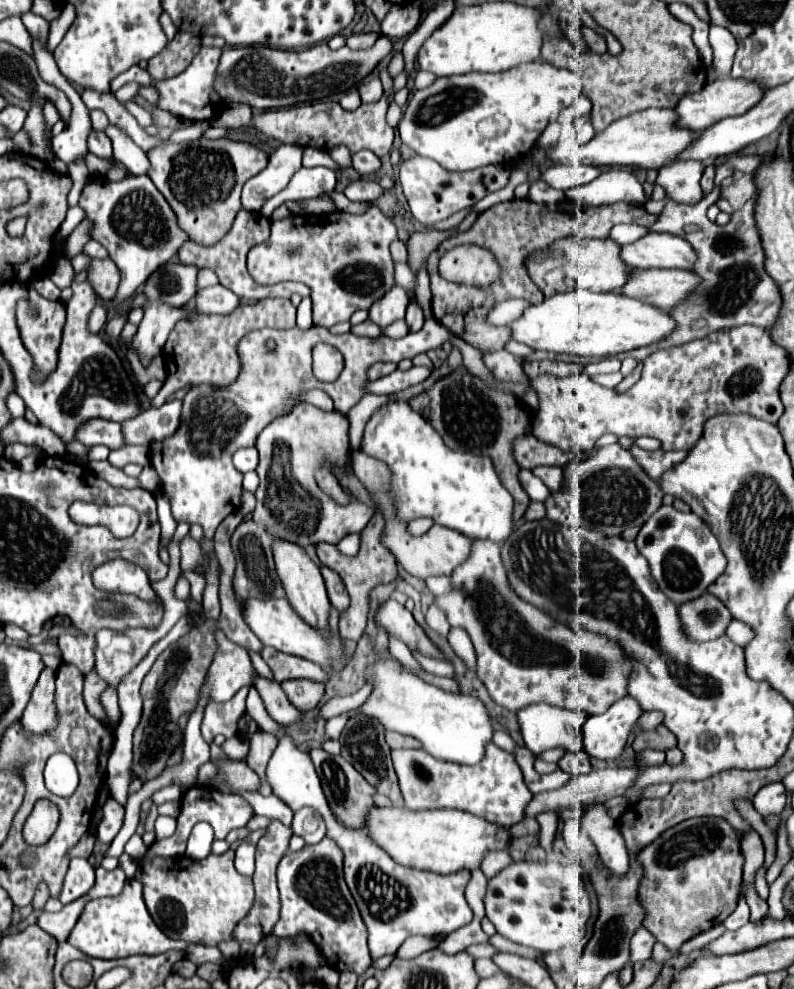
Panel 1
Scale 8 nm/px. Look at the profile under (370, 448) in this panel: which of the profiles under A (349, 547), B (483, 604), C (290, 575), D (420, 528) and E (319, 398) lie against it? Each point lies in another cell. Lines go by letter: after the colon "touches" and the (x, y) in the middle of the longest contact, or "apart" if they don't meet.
A: apart
B: touches (487, 539)
C: apart
D: touches (423, 517)
E: apart

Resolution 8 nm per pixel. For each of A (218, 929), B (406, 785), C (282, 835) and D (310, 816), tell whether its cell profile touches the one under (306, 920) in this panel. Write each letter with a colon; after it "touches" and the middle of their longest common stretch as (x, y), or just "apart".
A: apart
B: apart
C: touches (278, 890)
D: touches (317, 842)

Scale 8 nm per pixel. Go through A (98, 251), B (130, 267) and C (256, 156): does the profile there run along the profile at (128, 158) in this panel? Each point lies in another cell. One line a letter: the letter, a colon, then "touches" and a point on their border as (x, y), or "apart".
A: apart
B: touches (136, 174)
C: touches (148, 161)

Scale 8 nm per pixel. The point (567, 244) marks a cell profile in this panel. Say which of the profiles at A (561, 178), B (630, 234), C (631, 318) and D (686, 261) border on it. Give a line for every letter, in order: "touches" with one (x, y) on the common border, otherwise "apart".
A: apart
B: touches (615, 241)
C: touches (583, 289)
D: touches (625, 261)

